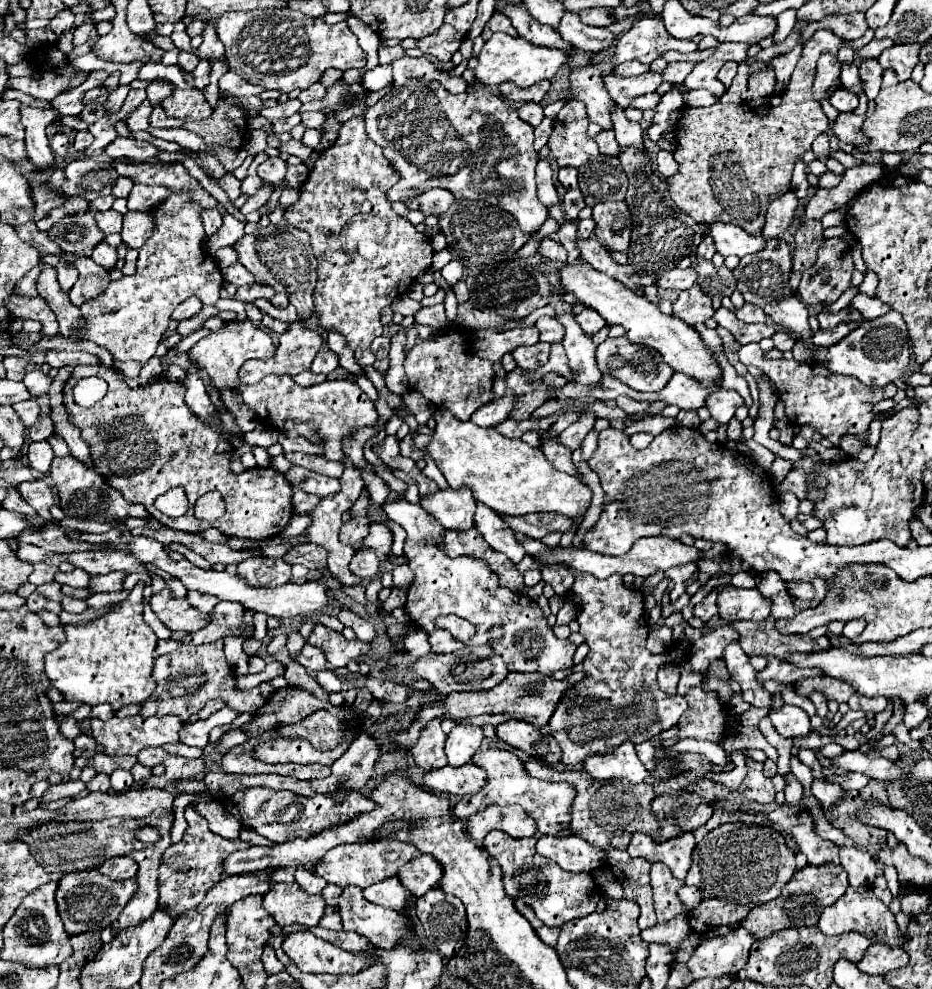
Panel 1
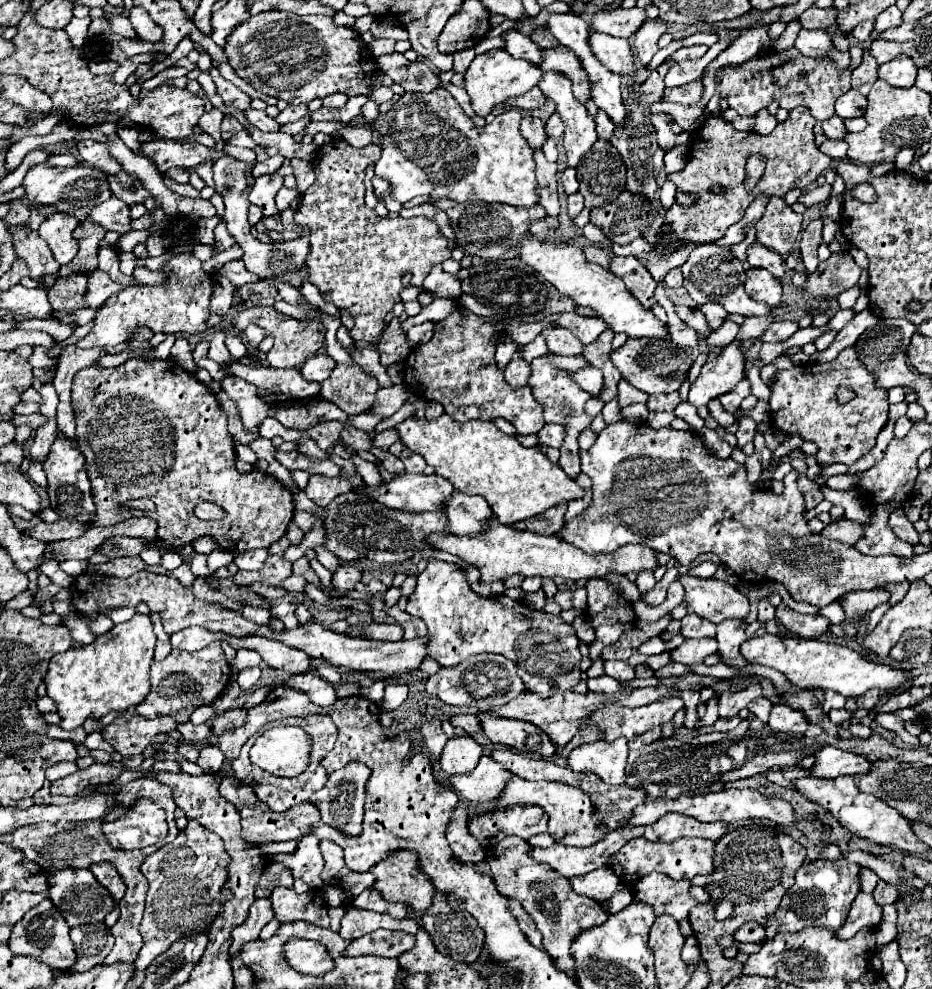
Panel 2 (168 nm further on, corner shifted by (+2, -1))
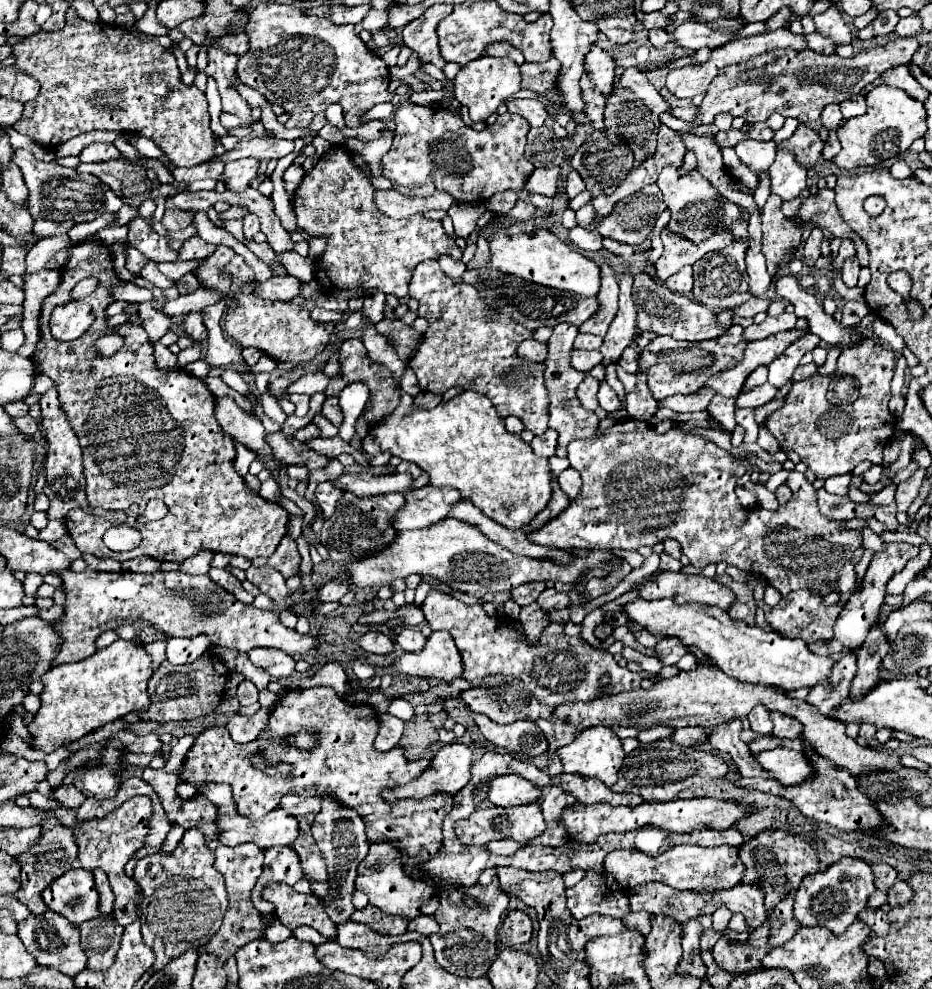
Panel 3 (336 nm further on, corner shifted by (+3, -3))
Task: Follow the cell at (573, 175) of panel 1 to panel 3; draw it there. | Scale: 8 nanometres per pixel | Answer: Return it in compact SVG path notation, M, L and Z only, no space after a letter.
M571 170L569 172L569 176L567 176L567 186L565 186L565 192L567 192L567 196L569 198L575 198L579 192L583 192L585 190L585 182L581 180L581 176L575 172L575 170Z

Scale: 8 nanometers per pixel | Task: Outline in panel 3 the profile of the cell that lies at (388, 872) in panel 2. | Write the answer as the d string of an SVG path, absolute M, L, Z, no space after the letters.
M375 842L369 846L367 858L359 864L357 868L357 878L355 878L355 888L367 894L369 902L377 906L379 910L387 914L399 914L405 916L407 920L421 916L421 914L435 914L439 908L439 892L431 882L425 880L413 880L403 872L401 864L401 854L395 850L395 846L387 842Z

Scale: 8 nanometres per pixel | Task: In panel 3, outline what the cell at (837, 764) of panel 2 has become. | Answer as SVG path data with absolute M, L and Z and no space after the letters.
M775 748L757 756L759 764L773 772L773 778L783 786L799 784L803 778L811 778L811 762L803 752L795 752L789 748Z

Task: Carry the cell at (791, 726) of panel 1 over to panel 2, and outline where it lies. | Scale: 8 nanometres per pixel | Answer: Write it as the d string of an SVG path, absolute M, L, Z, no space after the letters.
M776 704L770 712L770 720L768 726L774 732L798 732L804 734L808 728L808 720L804 720L804 716L800 716L800 712L784 706L784 704Z

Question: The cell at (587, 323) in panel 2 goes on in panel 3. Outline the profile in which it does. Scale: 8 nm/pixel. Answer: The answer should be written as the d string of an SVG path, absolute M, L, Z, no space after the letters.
M579 332L577 338L575 338L575 348L581 348L581 350L597 350L601 346L601 342L603 342L601 336Z

